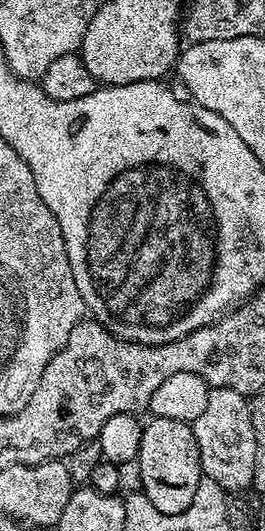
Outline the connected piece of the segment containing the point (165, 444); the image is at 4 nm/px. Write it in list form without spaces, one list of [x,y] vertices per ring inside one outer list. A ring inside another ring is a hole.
[[[153,416],[150,421],[150,424],[146,423],[143,427],[143,438],[139,442],[139,454],[135,461],[135,469],[137,468],[138,474],[141,475],[139,488],[149,499],[151,506],[155,506],[155,510],[163,514],[179,514],[187,510],[187,506],[191,506],[195,498],[195,490],[203,478],[199,446],[195,442],[193,425],[184,420],[159,418],[158,416]]]

